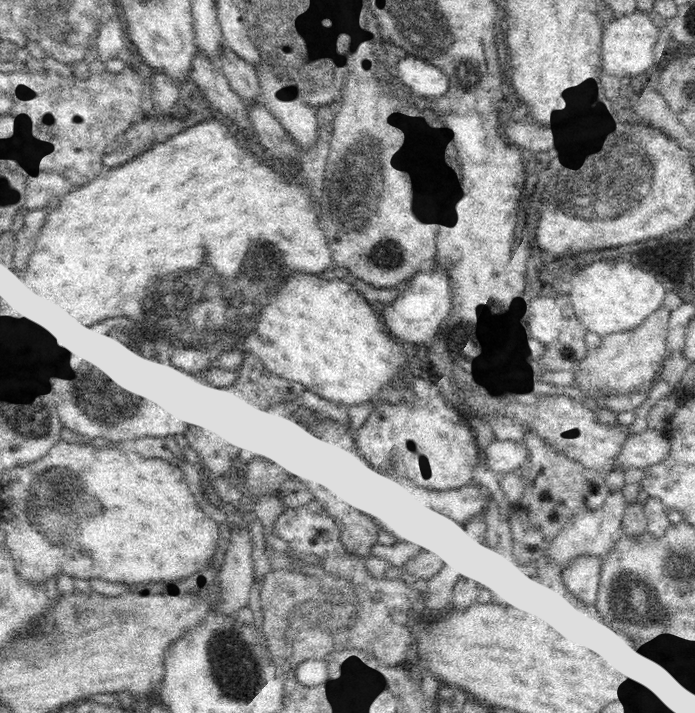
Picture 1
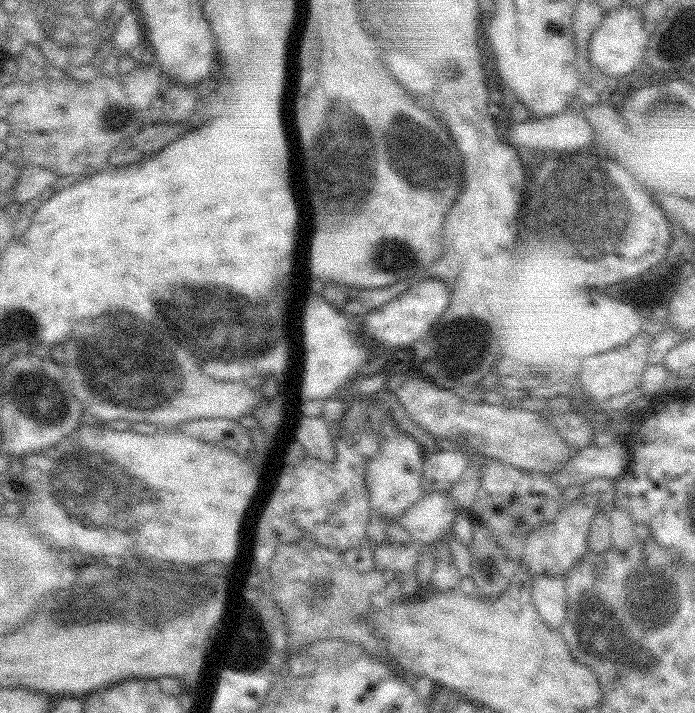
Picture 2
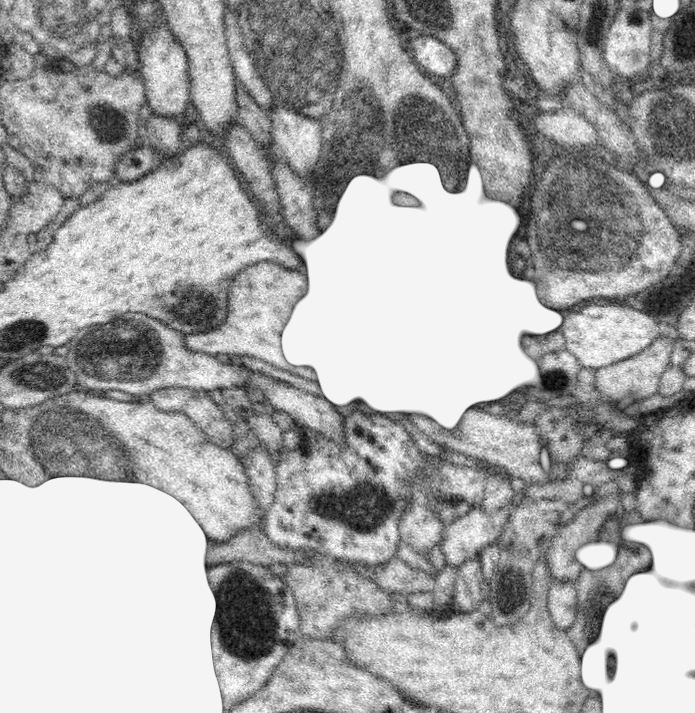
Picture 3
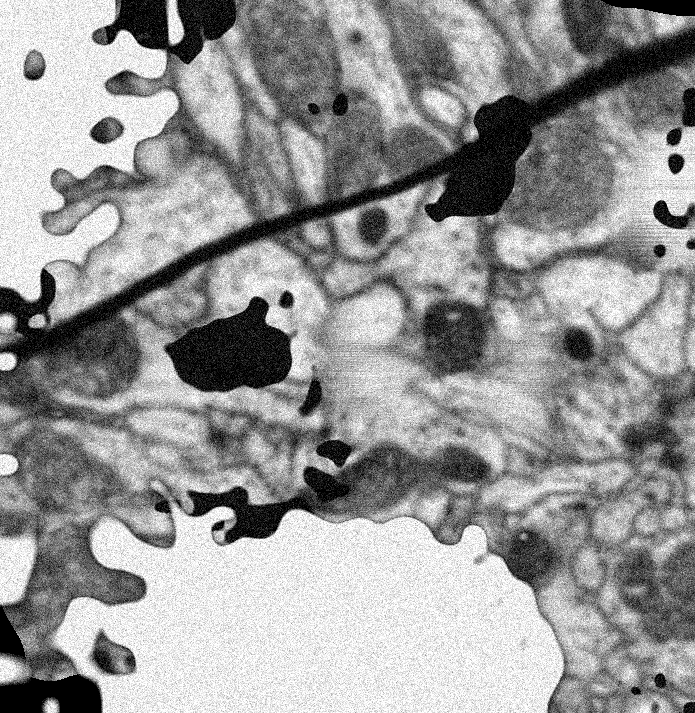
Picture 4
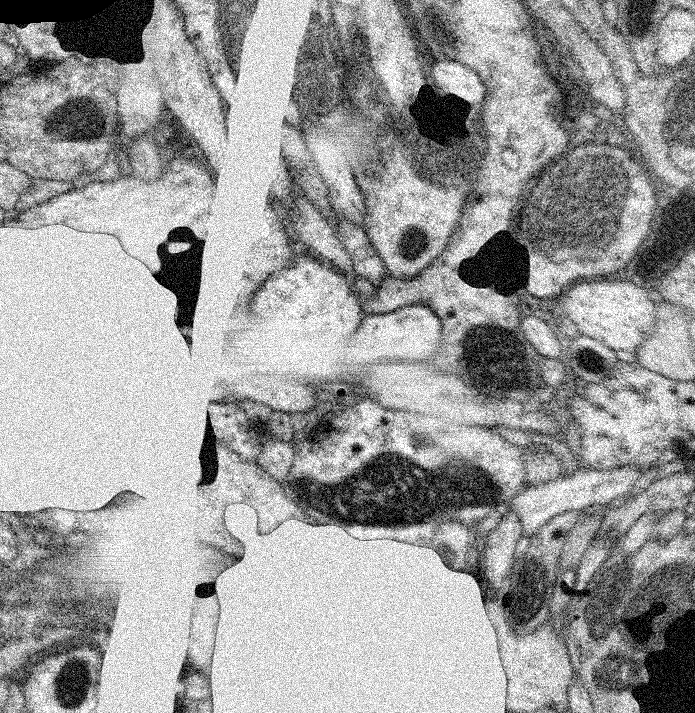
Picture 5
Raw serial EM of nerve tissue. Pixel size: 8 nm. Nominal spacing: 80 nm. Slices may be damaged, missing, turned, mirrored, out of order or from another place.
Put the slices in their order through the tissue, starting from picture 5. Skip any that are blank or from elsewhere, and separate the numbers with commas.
5, 4, 3, 2, 1

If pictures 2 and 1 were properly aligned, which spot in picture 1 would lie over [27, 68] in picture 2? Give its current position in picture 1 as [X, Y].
[21, 52]

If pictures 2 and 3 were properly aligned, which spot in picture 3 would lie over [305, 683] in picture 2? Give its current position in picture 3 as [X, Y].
[311, 679]

